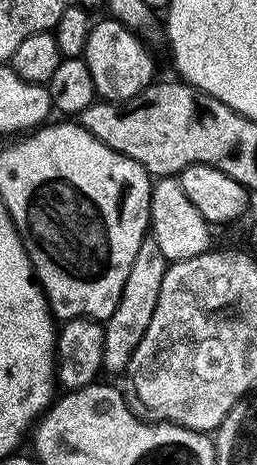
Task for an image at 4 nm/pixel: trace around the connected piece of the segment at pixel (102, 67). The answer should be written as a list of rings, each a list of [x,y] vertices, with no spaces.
[[[109,16],[103,19],[103,22],[95,21],[91,25],[84,51],[95,95],[104,102],[119,102],[128,100],[128,96],[139,96],[154,78],[154,58],[142,43],[145,41],[131,27]]]

